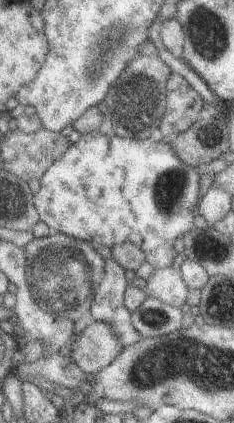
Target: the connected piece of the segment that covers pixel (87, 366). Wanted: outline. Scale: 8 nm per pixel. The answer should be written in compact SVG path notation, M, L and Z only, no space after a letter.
M91 321L71 342L69 357L82 372L94 374L117 355L122 348L109 326L102 321Z

